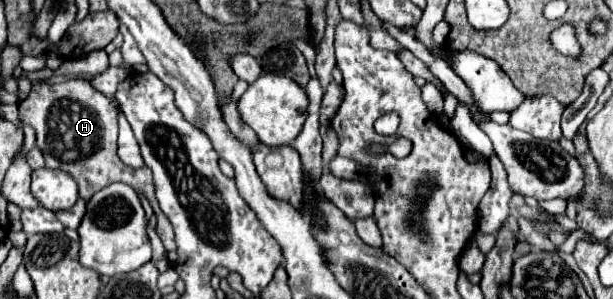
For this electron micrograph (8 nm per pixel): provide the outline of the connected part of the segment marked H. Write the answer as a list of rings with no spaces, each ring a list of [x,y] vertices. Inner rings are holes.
[[[71,79],[63,83],[33,85],[33,91],[19,103],[19,119],[29,123],[37,133],[37,145],[43,151],[49,169],[67,171],[79,185],[79,197],[89,201],[93,193],[109,183],[123,181],[131,185],[139,195],[145,195],[151,203],[157,219],[156,232],[162,243],[175,243],[170,221],[159,211],[155,199],[155,187],[151,170],[145,166],[133,169],[117,155],[117,117],[119,107],[115,99],[105,97],[87,79]]]

